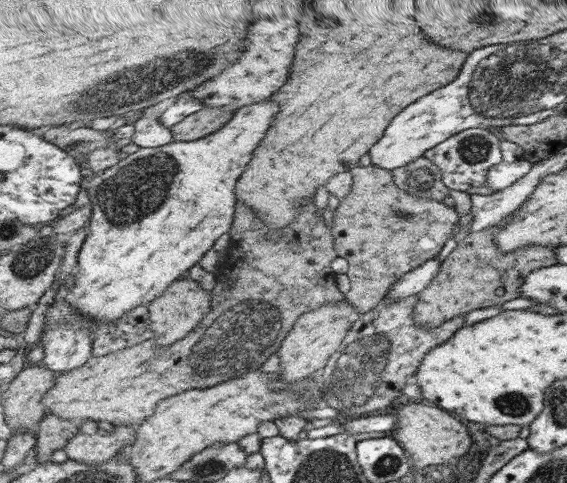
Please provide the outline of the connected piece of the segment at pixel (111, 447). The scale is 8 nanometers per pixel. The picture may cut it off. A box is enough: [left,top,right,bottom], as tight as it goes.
[65,425,138,465]

